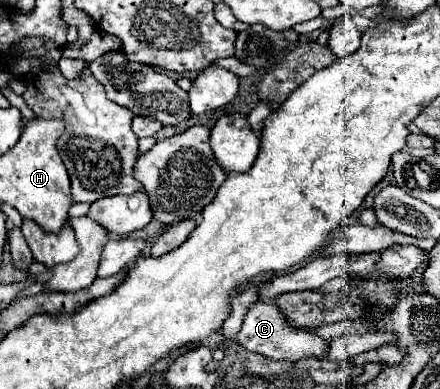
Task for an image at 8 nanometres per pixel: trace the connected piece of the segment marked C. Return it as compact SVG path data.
M256 301L250 305L250 309L244 317L242 329L238 331L238 337L234 337L234 339L236 339L236 343L246 347L248 351L262 353L264 357L270 357L270 359L298 361L298 359L306 359L306 357L322 357L328 353L326 343L318 335L314 335L306 329L288 327L280 309L274 307L272 303L266 303L266 301Z

